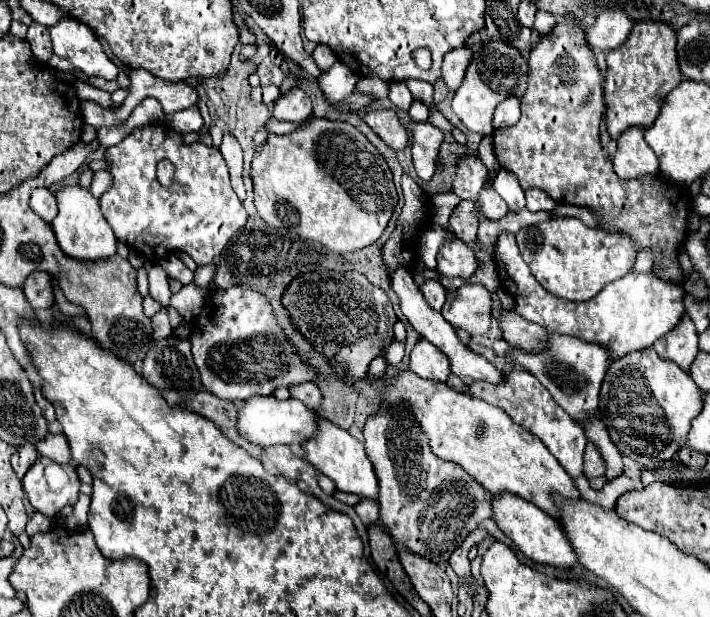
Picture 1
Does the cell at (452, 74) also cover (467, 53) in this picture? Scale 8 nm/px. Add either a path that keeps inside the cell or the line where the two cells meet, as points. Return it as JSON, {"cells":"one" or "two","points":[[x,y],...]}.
{"cells":"one","points":[[453,75]]}

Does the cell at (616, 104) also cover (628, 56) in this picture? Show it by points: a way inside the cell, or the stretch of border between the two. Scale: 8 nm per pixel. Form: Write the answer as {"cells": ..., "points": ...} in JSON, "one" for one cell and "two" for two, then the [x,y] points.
{"cells":"one","points":[[626,88]]}

